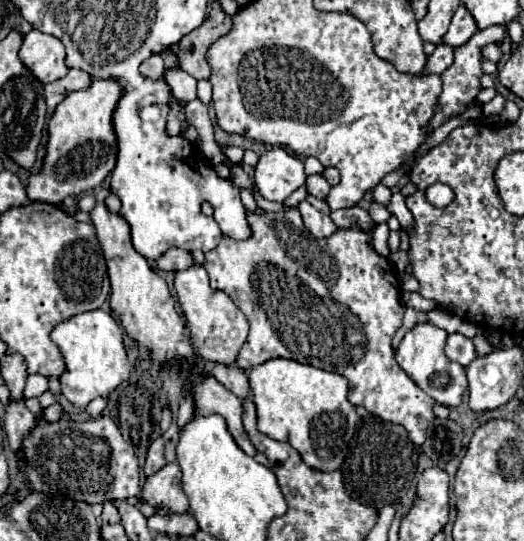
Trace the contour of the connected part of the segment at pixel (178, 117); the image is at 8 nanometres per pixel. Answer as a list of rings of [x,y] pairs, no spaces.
[[[172,100],[170,102],[170,116],[168,116],[168,134],[178,134],[180,132],[180,128],[182,128],[182,124],[184,124],[184,120],[186,120],[186,116],[184,116],[184,112],[182,112],[184,108],[176,102],[176,100]]]

